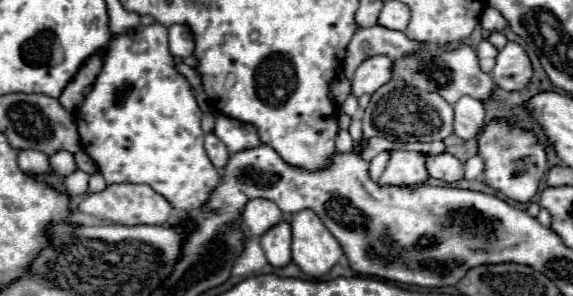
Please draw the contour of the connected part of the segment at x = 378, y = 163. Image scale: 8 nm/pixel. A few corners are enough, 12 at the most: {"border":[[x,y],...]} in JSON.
{"border":[[380,152],[370,162],[370,174],[378,180],[384,172],[390,152]]}

